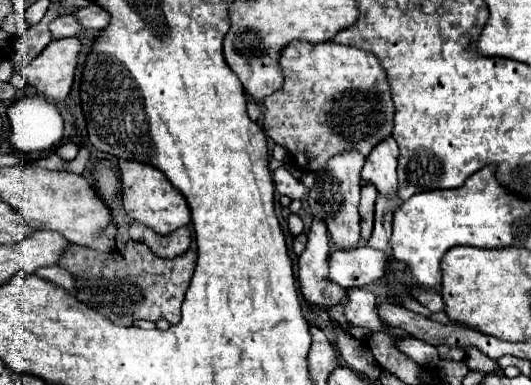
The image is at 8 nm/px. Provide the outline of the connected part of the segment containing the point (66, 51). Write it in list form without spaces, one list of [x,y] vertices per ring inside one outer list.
[[[79,37],[51,41],[41,55],[25,63],[19,73],[31,87],[37,89],[39,95],[53,101],[63,101],[71,93],[75,81],[81,45],[83,43]]]

